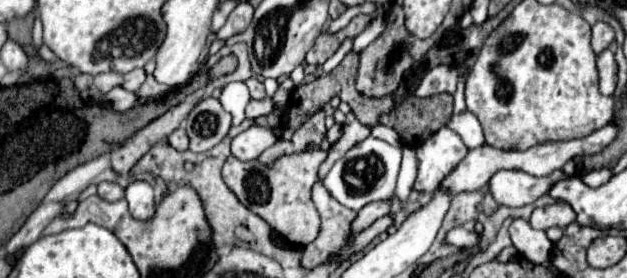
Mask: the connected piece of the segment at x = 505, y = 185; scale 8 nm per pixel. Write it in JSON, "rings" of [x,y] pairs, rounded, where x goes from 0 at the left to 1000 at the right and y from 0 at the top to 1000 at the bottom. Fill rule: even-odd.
{"rings":[[[805,608],[805,615],[793,615],[780,644],[780,694],[796,737],[834,745],[850,730],[856,709],[869,701],[879,680],[879,665],[898,637],[901,629],[895,615],[885,615],[876,637],[850,637],[841,629],[837,615]]]}

